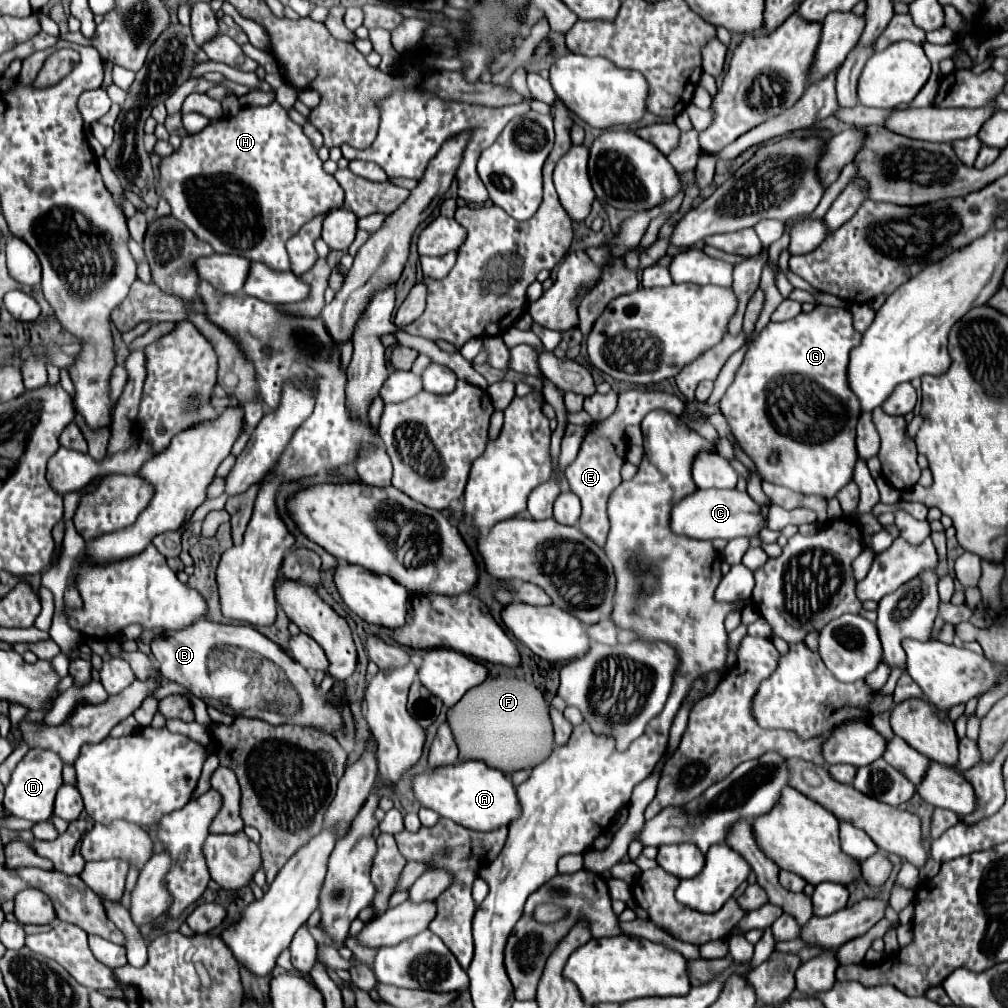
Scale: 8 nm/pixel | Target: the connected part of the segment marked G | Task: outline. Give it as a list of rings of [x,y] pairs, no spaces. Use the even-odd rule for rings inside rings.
[[[818,304],[812,312],[800,312],[792,320],[770,322],[756,342],[748,348],[734,382],[720,400],[720,410],[726,416],[742,450],[754,460],[760,476],[766,482],[786,486],[802,494],[818,494],[834,498],[836,492],[852,482],[856,454],[856,422],[860,416],[858,398],[846,388],[848,354],[860,342],[862,334],[852,328],[848,308]]]

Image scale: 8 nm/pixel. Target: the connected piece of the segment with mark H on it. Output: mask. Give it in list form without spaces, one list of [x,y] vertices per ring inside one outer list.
[[[276,100],[268,106],[244,106],[236,116],[220,118],[202,132],[182,138],[178,152],[162,158],[158,168],[160,178],[156,182],[156,192],[170,204],[176,220],[184,222],[218,254],[244,256],[274,270],[290,270],[286,242],[298,234],[304,224],[326,214],[330,208],[340,208],[344,202],[344,190],[334,176],[324,172],[318,150],[302,132],[302,126],[292,122]]]

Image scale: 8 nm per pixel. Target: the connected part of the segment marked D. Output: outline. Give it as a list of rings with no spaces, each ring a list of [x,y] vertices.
[[[28,750],[28,754],[18,762],[12,772],[12,780],[6,786],[4,808],[16,816],[30,822],[44,822],[52,816],[56,790],[62,786],[62,762],[58,762],[58,754],[50,754],[50,750]]]

